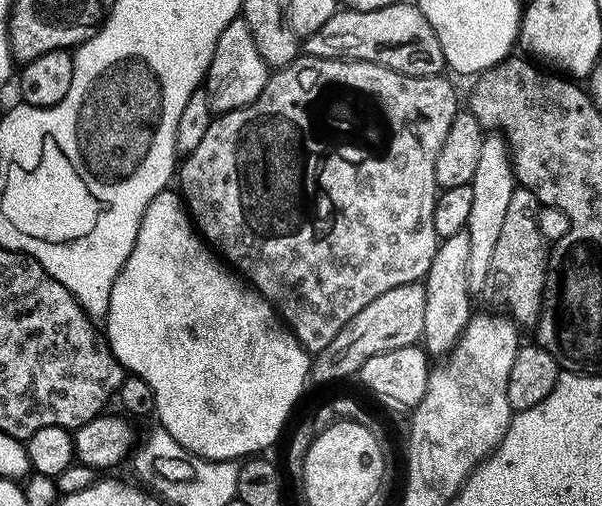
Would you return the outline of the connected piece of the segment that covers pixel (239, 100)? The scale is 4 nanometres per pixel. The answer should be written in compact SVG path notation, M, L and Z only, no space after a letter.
M242 19L225 27L225 35L221 35L221 43L217 43L217 51L213 51L213 63L207 72L205 92L211 110L216 115L241 111L249 107L265 91L272 70L268 69L265 59L261 59L261 51L257 51L257 43L253 40L253 31Z

